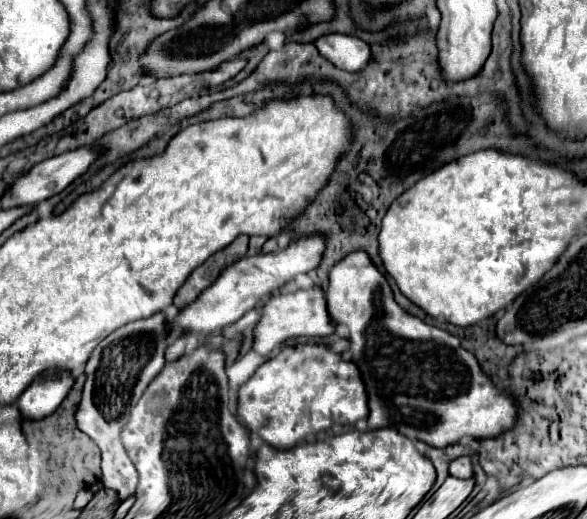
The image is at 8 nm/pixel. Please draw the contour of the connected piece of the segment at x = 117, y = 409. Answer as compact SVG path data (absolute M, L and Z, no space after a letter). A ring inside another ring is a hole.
M158 312L144 320L134 320L126 326L120 326L110 336L106 336L100 346L94 348L94 354L86 362L86 384L82 392L82 400L76 412L78 428L88 434L102 452L102 477L104 488L118 492L120 502L136 492L138 486L138 472L128 458L126 450L120 444L120 426L124 426L130 418L130 410L136 406L138 398L152 382L152 378L162 370L168 348L168 334L166 334L166 314ZM132 370L134 370L134 386L132 384Z

